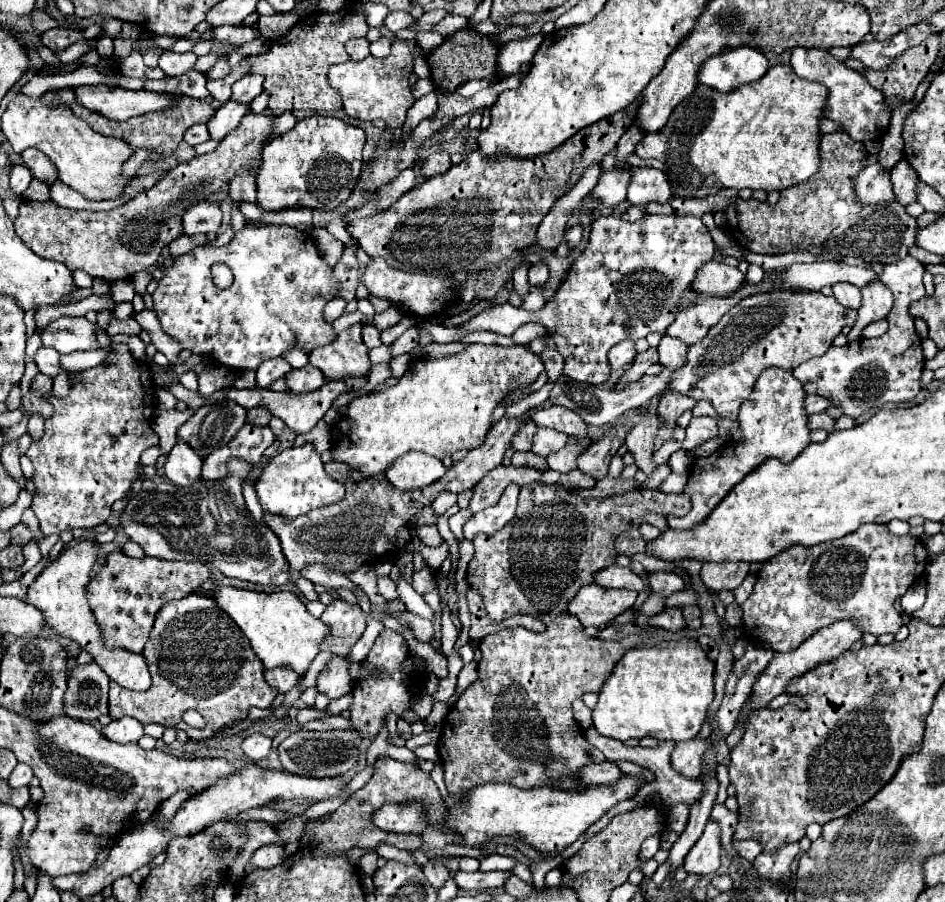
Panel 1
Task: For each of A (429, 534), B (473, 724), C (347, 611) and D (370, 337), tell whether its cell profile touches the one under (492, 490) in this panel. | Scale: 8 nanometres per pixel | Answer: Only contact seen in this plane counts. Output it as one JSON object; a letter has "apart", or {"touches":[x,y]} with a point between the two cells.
{"A":"apart","B":{"touches":[528,484]},"C":"apart","D":"apart"}

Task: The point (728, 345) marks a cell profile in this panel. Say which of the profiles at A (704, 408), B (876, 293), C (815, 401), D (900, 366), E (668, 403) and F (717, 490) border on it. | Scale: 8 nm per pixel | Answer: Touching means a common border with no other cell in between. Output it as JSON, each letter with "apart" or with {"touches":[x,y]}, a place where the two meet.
{"A":{"touches":[710,402]},"B":{"touches":[856,319]},"C":"apart","D":{"touches":[812,358]},"E":{"touches":[682,393]},"F":{"touches":[756,381]}}

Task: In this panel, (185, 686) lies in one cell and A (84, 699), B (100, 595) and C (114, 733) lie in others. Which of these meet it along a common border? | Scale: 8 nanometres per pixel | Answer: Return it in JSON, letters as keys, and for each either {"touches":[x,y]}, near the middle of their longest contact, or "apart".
{"A":{"touches":[107,697]},"B":{"touches":[159,610]},"C":{"touches":[131,717]}}

